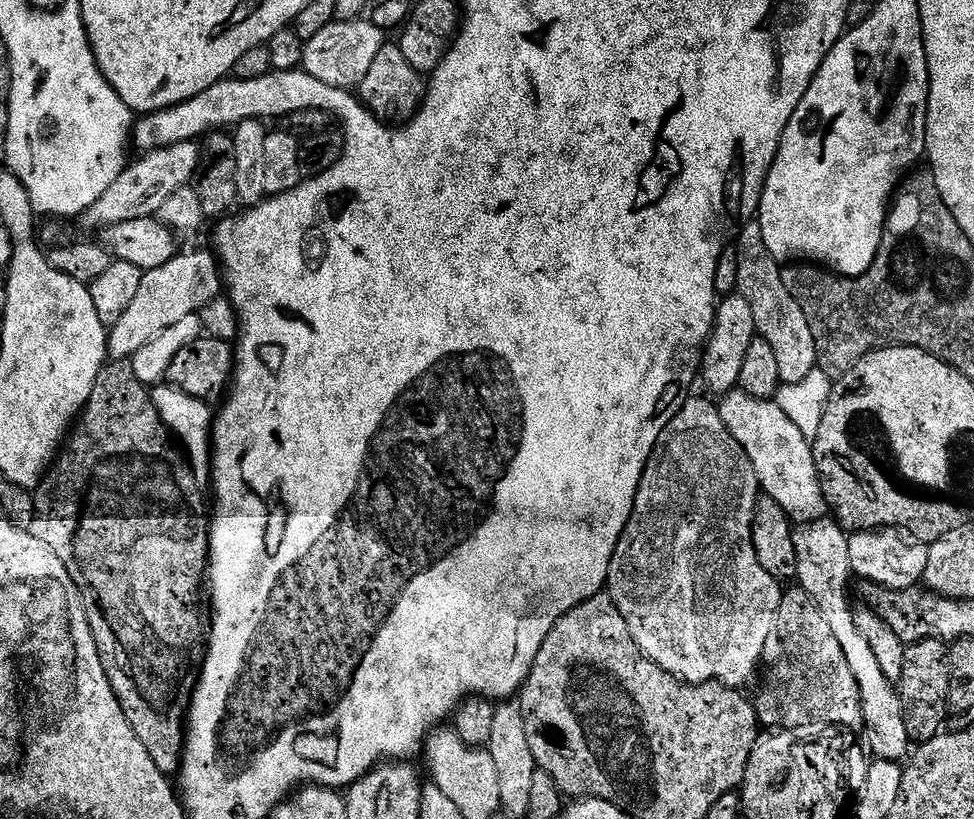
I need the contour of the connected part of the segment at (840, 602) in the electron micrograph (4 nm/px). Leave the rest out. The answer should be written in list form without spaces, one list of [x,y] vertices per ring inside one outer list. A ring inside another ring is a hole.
[[[846,552],[836,554],[821,555],[820,560],[820,588],[811,589],[812,597],[816,599],[816,605],[822,610],[822,616],[829,623],[830,630],[833,631],[834,638],[838,641],[838,646],[849,663],[850,670],[853,671],[855,681],[858,682],[859,693],[862,694],[863,735],[866,734],[866,740],[869,748],[872,750],[873,757],[879,760],[894,760],[897,762],[907,759],[910,754],[910,741],[906,734],[904,715],[902,714],[901,700],[899,691],[895,688],[893,681],[886,678],[882,673],[882,668],[875,657],[874,650],[870,647],[870,642],[862,637],[857,630],[856,617],[853,605],[850,606],[850,578],[853,579],[854,573],[850,566],[850,558]]]

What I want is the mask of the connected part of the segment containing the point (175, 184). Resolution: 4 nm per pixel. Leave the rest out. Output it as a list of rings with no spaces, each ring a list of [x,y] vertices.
[[[187,140],[169,148],[155,148],[153,152],[145,152],[139,158],[141,160],[133,159],[124,172],[118,174],[118,179],[106,189],[106,194],[102,194],[102,198],[98,198],[94,206],[82,213],[82,220],[90,227],[103,230],[114,224],[134,222],[147,216],[155,217],[162,210],[166,198],[174,194],[174,190],[182,190],[193,183],[200,167],[202,148],[197,141]]]

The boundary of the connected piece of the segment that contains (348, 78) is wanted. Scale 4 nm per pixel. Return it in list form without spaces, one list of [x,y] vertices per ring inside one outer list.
[[[357,18],[355,20],[337,19],[326,30],[314,34],[304,45],[303,71],[309,72],[318,82],[326,82],[326,86],[338,86],[356,90],[374,58],[386,43],[386,34],[378,26],[374,26],[371,19]]]

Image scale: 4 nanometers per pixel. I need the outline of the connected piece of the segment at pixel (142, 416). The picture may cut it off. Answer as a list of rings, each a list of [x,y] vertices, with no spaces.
[[[131,359],[112,360],[105,363],[103,370],[94,382],[94,390],[90,390],[90,398],[86,402],[83,412],[80,413],[61,447],[54,463],[49,467],[45,477],[40,481],[39,488],[35,489],[36,513],[31,531],[38,542],[46,542],[58,558],[66,566],[70,578],[84,595],[86,618],[90,622],[90,630],[94,634],[94,642],[98,646],[98,654],[104,663],[106,678],[130,722],[134,726],[134,734],[138,734],[138,742],[146,746],[146,754],[154,758],[154,766],[165,774],[176,774],[180,771],[180,761],[184,751],[186,739],[186,721],[188,710],[192,706],[192,694],[198,683],[197,665],[206,655],[206,612],[200,609],[200,587],[206,584],[208,565],[210,563],[210,549],[212,538],[210,535],[210,508],[204,505],[202,482],[192,472],[192,467],[186,459],[185,453],[174,443],[174,436],[164,424],[155,409],[149,385],[138,382],[138,374],[134,374]]]

